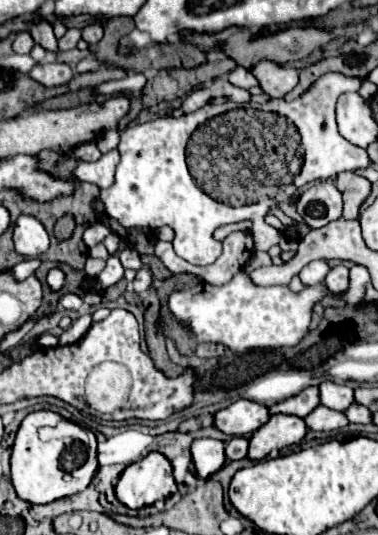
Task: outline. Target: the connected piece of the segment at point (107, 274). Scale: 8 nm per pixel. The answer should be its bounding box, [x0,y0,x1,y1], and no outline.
[97,241,126,288]

